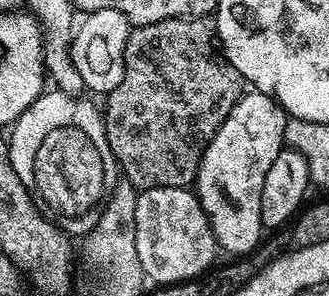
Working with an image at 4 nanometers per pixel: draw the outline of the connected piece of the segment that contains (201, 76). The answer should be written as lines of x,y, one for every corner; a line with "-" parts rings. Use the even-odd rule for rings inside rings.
183,17
135,26
126,42
124,81
105,96
104,137
110,142
109,154
118,158
121,174
137,189
158,186
189,188
197,180
203,151
243,94
242,75
216,46
213,18

